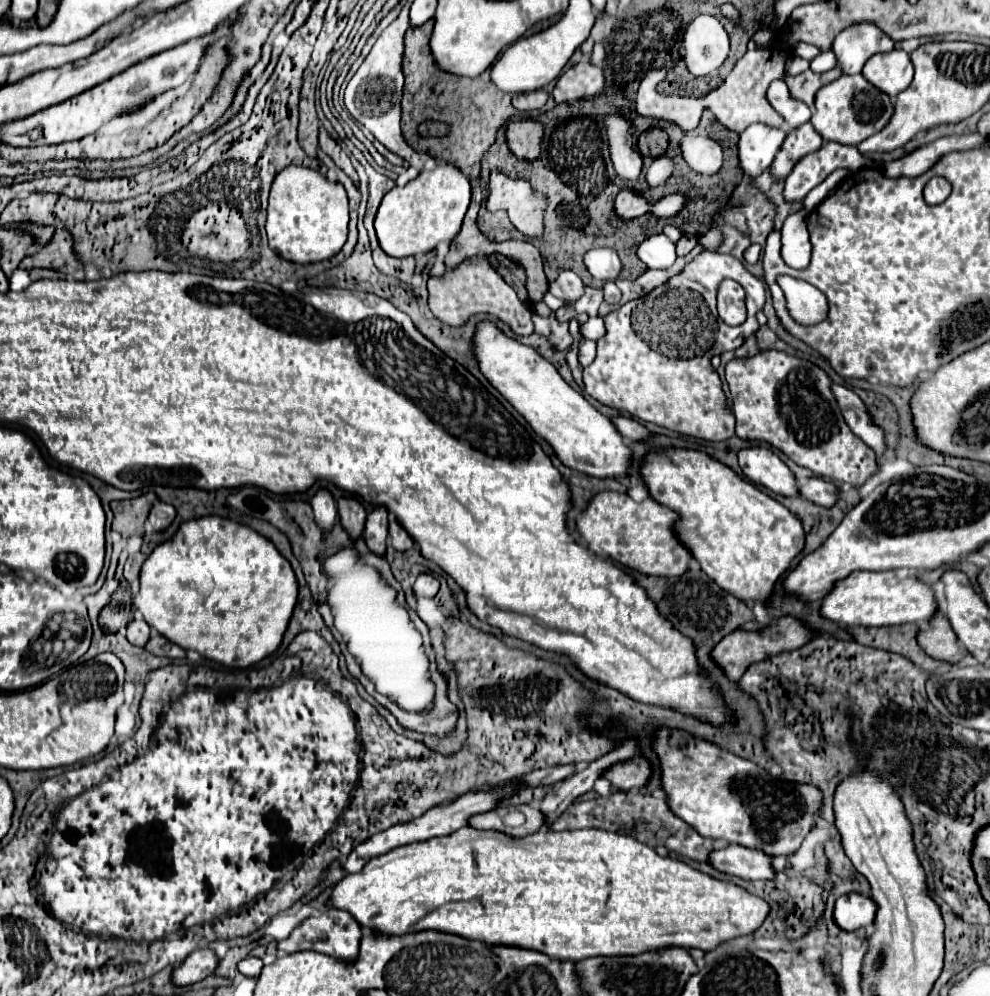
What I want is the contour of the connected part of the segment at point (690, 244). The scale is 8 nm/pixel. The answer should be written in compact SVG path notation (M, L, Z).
M683 235L676 244L676 254L677 256L685 256L697 245L697 237Z

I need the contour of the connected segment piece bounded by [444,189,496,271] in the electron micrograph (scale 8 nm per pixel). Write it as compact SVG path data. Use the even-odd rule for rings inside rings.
M480 189L474 191L474 199L470 203L470 209L466 213L466 219L462 223L460 233L456 235L456 239L450 245L450 251L444 259L446 263L446 271L458 267L462 261L466 261L468 257L476 257L476 255L488 255L494 253L494 245L492 241L488 241L476 227L476 215L480 209L480 203L484 199L480 199Z

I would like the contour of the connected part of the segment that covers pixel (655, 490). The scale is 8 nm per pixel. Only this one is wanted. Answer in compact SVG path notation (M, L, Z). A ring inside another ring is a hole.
M668 449L664 453L650 453L642 467L642 477L650 495L658 503L680 513L680 521L676 523L678 537L686 541L694 559L702 565L702 571L706 571L710 579L714 579L722 589L730 591L736 599L744 603L770 601L776 583L790 569L792 559L802 553L806 543L806 533L796 515L792 515L776 499L762 493L756 485L738 477L730 467L700 451Z

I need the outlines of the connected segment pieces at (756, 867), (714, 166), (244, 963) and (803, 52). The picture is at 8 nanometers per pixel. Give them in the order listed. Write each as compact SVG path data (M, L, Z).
M726 845L714 849L708 863L726 875L736 875L742 879L772 879L774 871L770 867L770 857L758 849L748 849L742 845Z
M688 135L682 139L680 149L686 163L698 173L710 175L722 167L722 147L708 137Z
M246 957L246 959L242 959L238 963L238 971L242 975L246 975L246 977L258 977L260 971L262 971L262 965L264 965L262 959L258 959L258 957Z
M796 43L796 45L794 45L794 53L796 53L798 57L802 57L802 59L812 59L812 57L820 55L818 49L812 47L812 45L808 45L808 43Z

